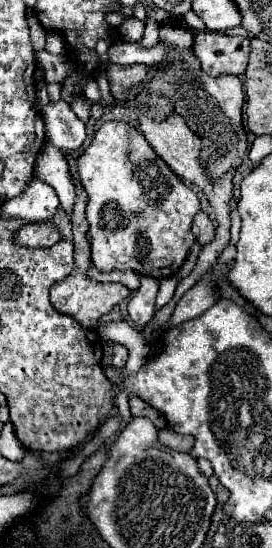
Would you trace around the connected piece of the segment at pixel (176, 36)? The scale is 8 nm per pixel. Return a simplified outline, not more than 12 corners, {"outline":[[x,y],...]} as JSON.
{"outline":[[161,24],[159,40],[173,48],[191,48],[193,34]]}

